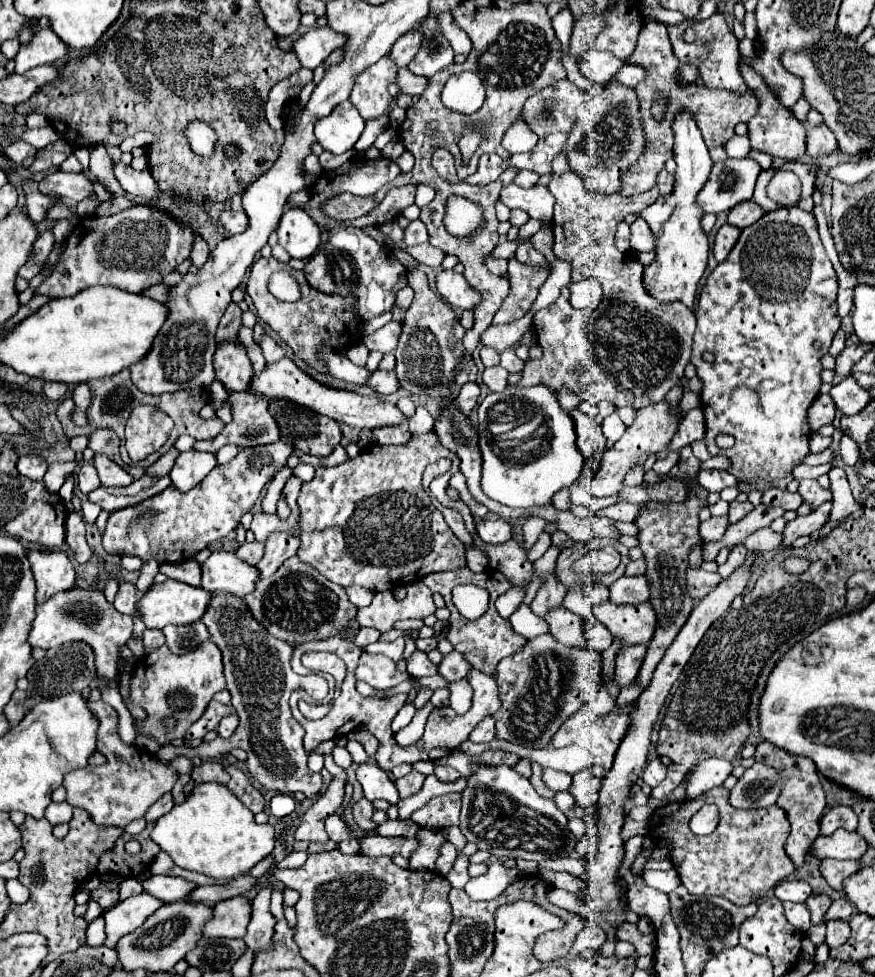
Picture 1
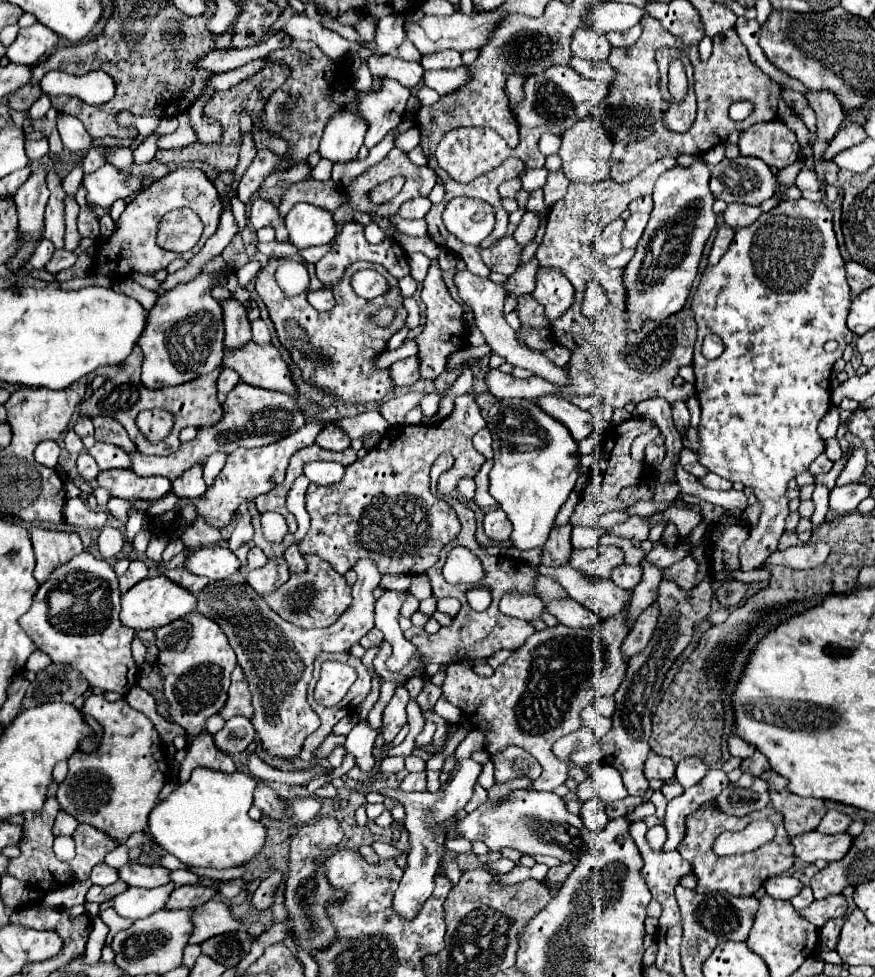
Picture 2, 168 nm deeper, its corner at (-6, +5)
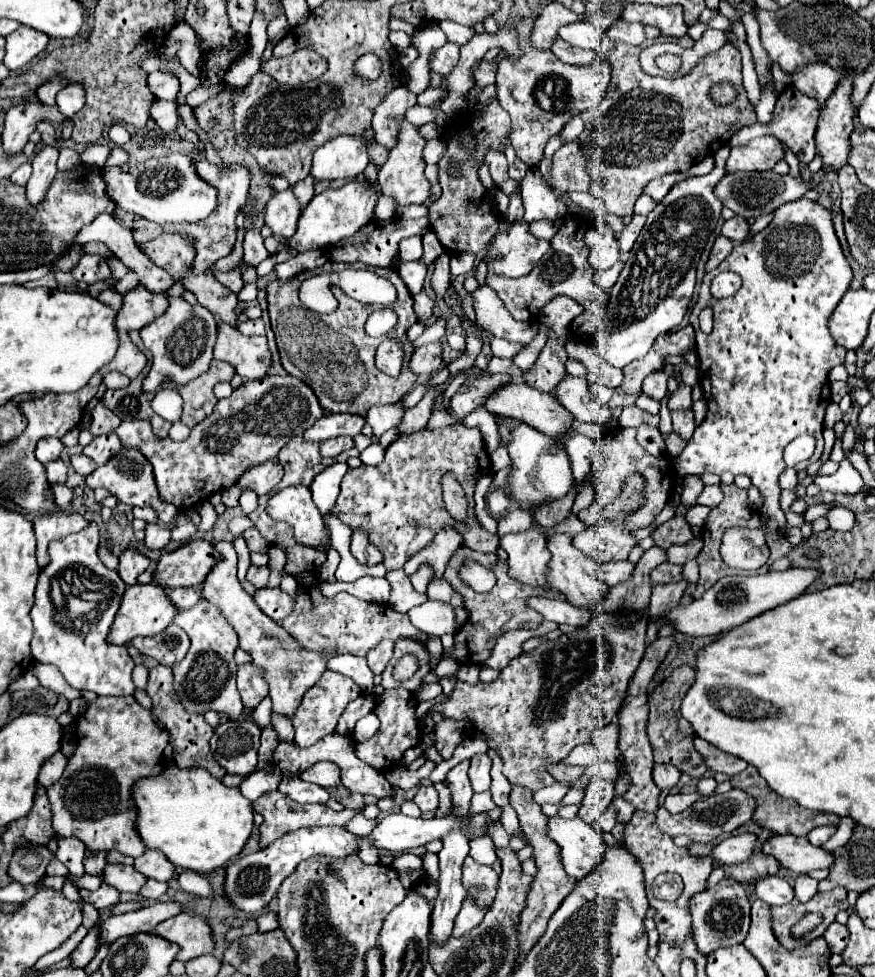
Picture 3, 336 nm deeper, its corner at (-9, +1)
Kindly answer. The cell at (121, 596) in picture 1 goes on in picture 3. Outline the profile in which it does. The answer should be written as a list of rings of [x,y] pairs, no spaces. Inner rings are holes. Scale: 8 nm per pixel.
[[[127,548],[119,554],[119,566],[117,566],[117,572],[121,576],[121,580],[127,584],[127,586],[133,586],[137,576],[143,574],[147,568],[149,568],[151,560],[143,554],[139,554],[135,548]]]

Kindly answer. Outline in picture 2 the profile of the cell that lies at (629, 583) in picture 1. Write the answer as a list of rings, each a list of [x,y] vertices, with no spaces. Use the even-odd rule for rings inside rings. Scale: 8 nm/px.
[[[622,564],[618,568],[614,568],[612,572],[612,582],[620,588],[626,588],[626,590],[634,590],[640,580],[642,580],[642,568],[640,566],[628,566],[628,564]]]

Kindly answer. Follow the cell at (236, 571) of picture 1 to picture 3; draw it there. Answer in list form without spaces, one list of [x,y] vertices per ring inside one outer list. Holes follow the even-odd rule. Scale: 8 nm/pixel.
[[[193,538],[173,552],[161,552],[153,580],[163,588],[201,586],[215,562],[217,552],[213,552],[213,546],[203,538]]]

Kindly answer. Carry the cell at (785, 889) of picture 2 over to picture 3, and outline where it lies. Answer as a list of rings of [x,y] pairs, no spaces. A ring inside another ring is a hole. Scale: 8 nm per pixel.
[[[765,876],[755,882],[755,894],[759,900],[767,902],[769,906],[781,906],[793,900],[793,888],[787,880],[779,876]]]

